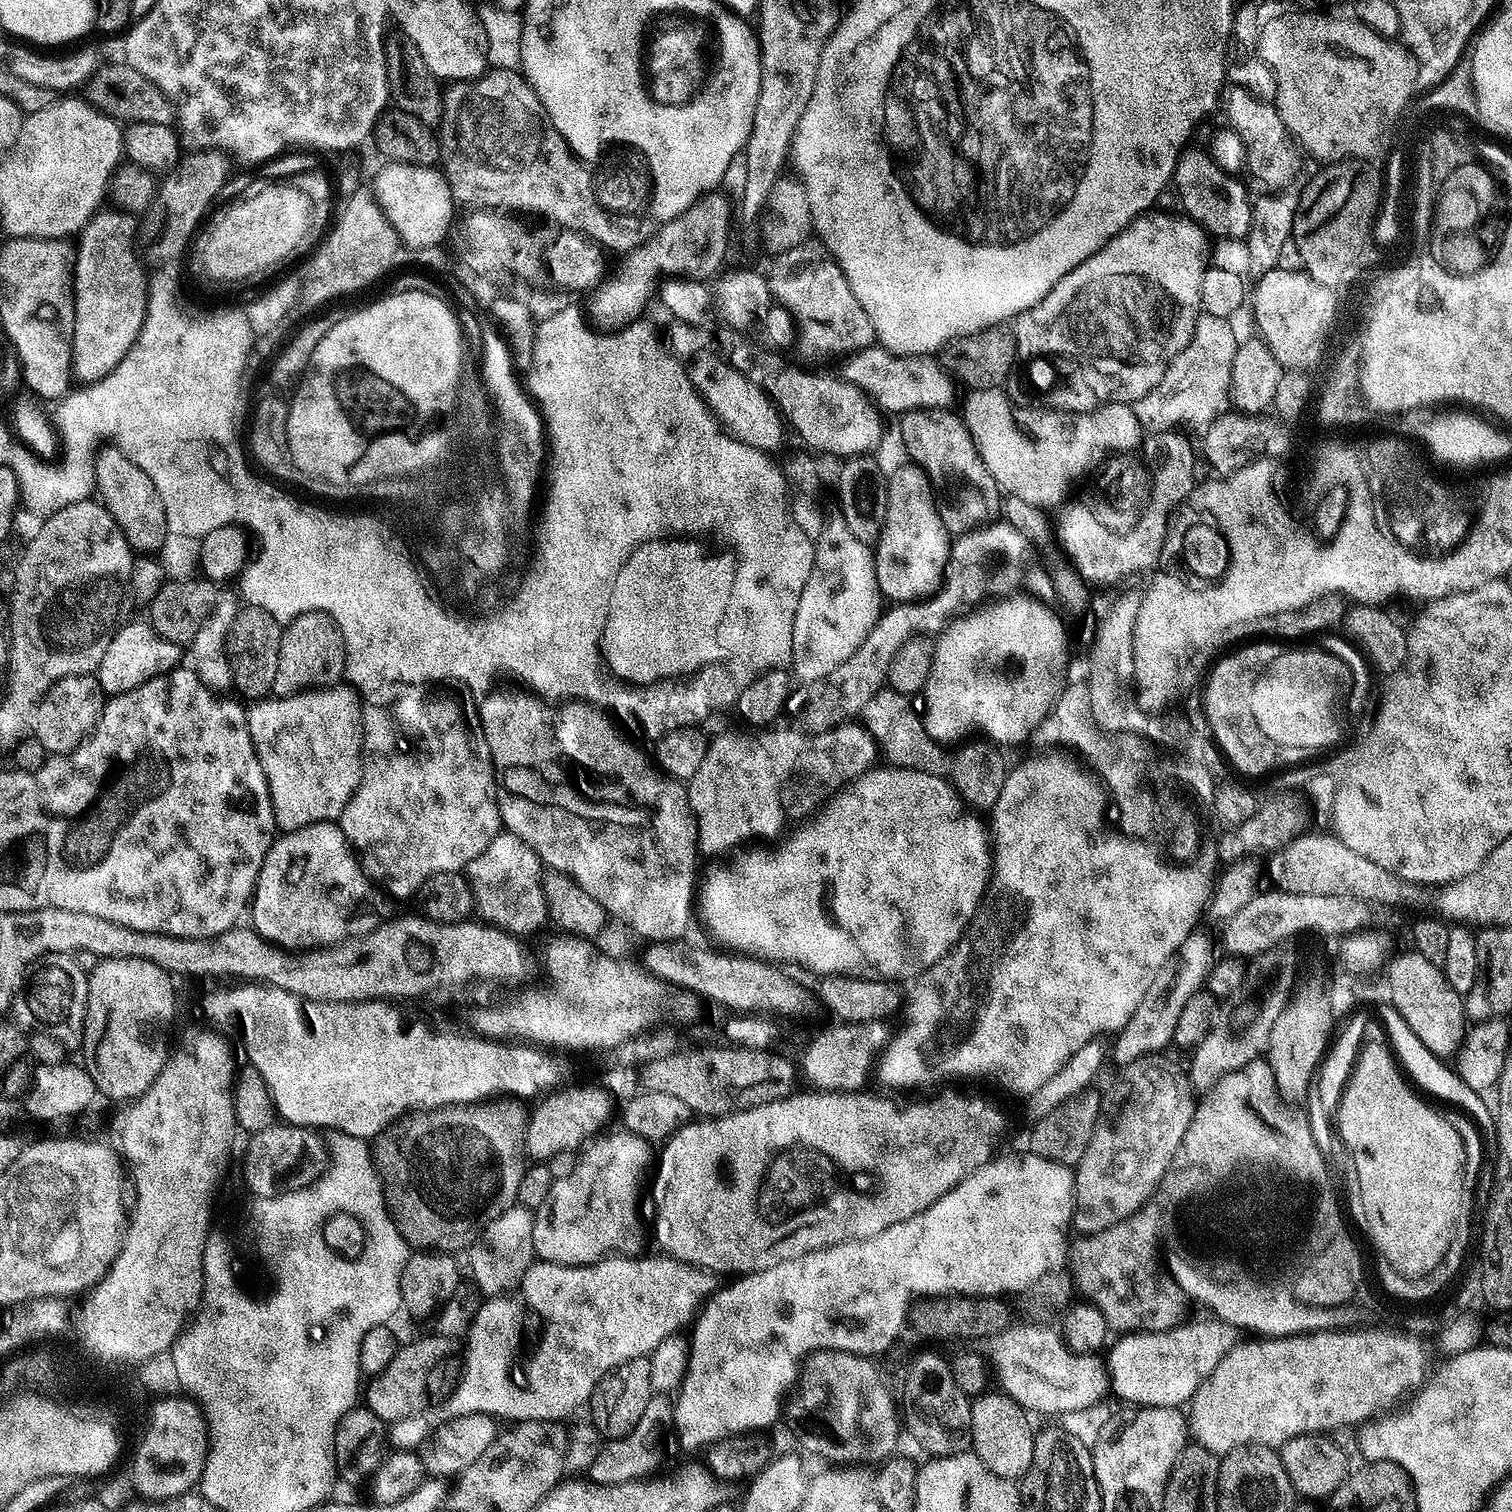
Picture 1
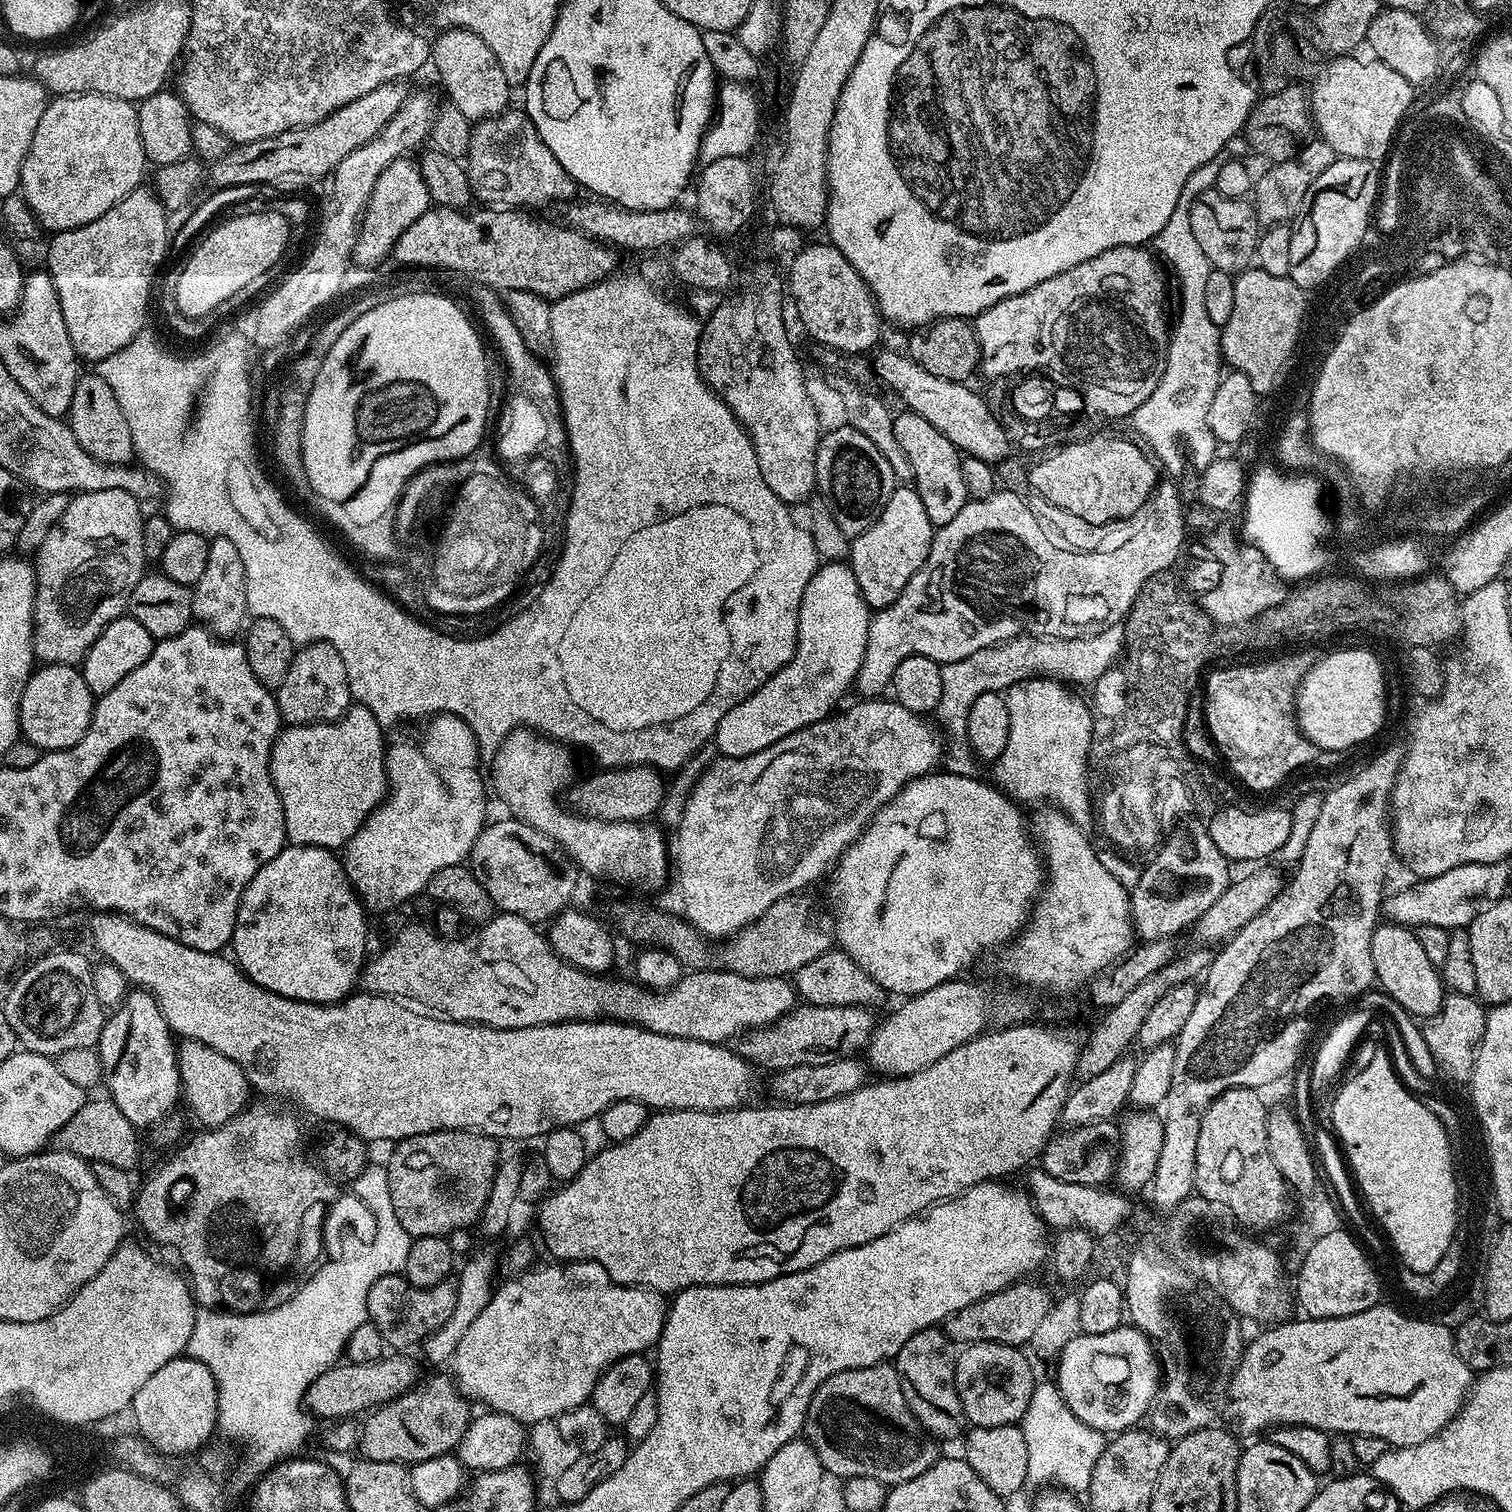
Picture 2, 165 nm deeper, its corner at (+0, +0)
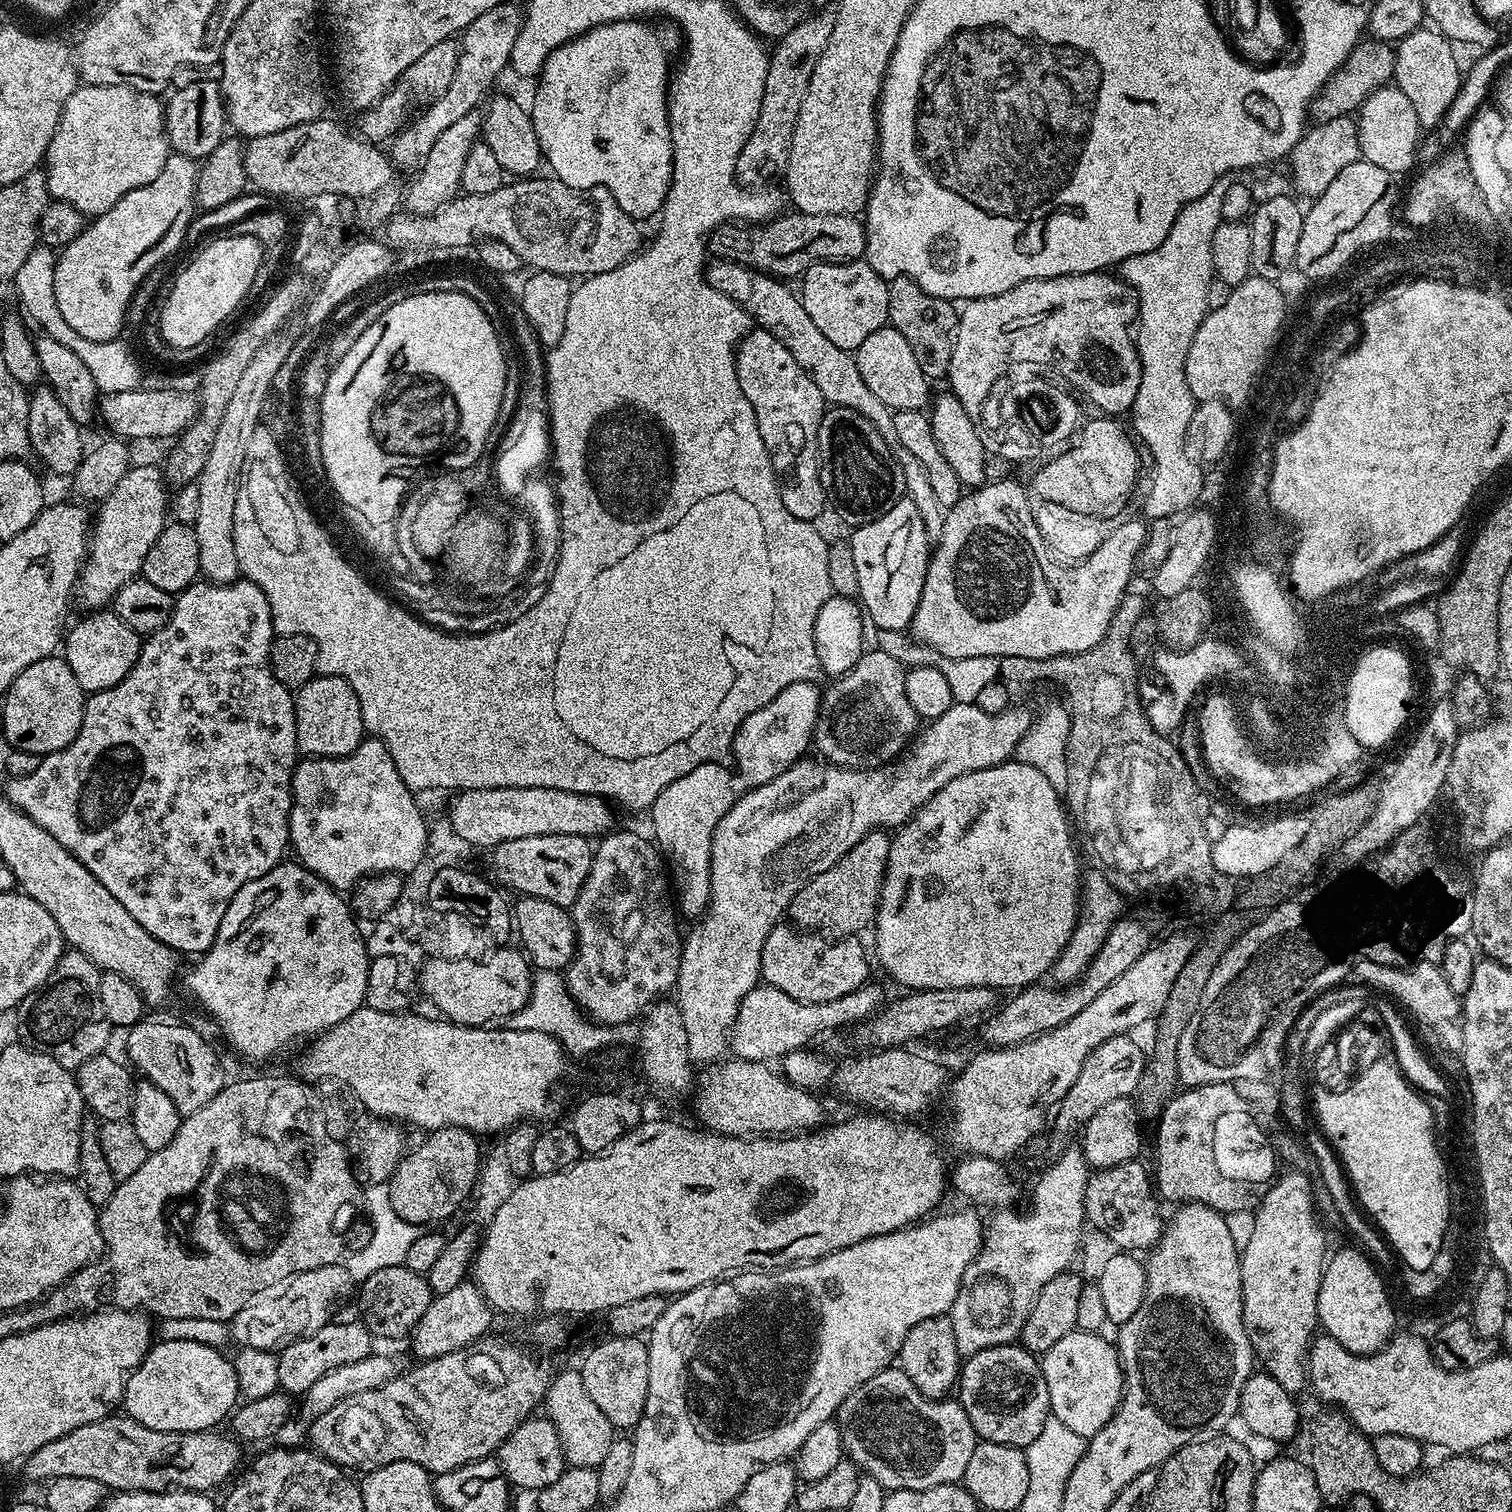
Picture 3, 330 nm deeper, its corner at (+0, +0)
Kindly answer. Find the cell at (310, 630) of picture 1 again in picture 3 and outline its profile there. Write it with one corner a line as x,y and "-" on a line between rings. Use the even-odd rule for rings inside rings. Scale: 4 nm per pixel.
319,674
313,676
310,682
295,689
294,703
296,706
296,746
305,757
349,756
366,739
362,722
362,706
358,706
358,694
354,694
354,690
341,676

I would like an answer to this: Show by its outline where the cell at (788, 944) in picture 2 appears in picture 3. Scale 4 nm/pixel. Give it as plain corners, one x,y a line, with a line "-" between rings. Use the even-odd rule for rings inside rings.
884,830
867,832
830,870
822,870
822,874
815,876
798,894
794,894
792,903
789,904
786,913
787,919
791,921
797,929
803,930
808,934
828,934
824,932
833,932
831,935
836,938
852,938
864,927
871,925
876,918
876,907
880,905
880,888
884,884
884,871
888,869
888,855
892,849
892,841
889,833

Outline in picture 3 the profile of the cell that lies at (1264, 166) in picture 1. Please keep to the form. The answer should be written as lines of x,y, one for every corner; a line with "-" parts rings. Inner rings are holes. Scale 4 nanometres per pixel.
1371,38
1361,39
1352,52
1328,81
1320,88
1320,93
1312,99
1310,116
1316,124
1330,122
1330,118
1342,118
1355,113
1364,99
1378,88
1383,88
1396,75
1396,49
1391,43

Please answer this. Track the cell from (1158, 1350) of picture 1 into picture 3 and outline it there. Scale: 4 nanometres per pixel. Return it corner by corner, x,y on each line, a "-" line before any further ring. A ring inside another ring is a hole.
1077,1330
1066,1334
1066,1338
1058,1338
1042,1356
1051,1415
1062,1426
1070,1426
1074,1434
1085,1438
1098,1434
1098,1430
1108,1425
1124,1393
1119,1351
1111,1339
1102,1337
1095,1332

